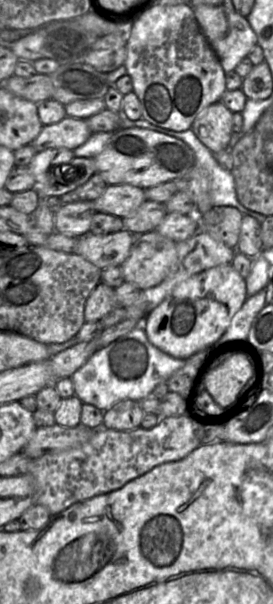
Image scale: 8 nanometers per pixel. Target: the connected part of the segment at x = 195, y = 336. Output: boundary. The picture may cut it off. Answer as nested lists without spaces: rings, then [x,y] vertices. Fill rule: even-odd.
[[[223,264],[180,283],[175,290],[143,320],[149,341],[174,358],[187,358],[214,344],[227,330],[233,316],[247,299],[246,279],[231,264]]]

